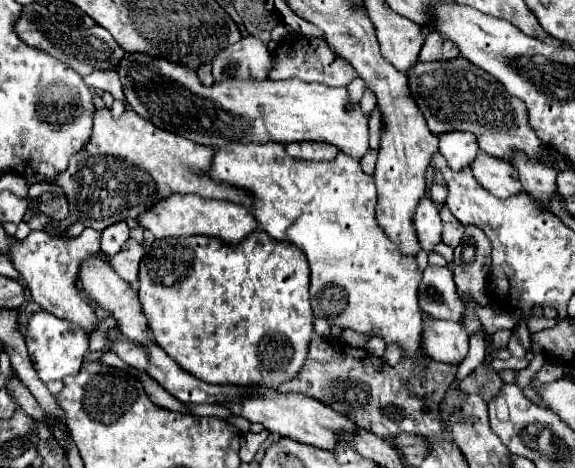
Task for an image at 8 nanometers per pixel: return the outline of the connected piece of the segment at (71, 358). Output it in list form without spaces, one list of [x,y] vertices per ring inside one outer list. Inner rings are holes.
[[[38,311],[28,319],[26,345],[30,357],[34,359],[34,367],[44,383],[64,379],[68,375],[76,375],[80,365],[84,363],[84,355],[88,353],[88,333],[82,327],[72,327],[72,323],[50,315],[48,311]]]

